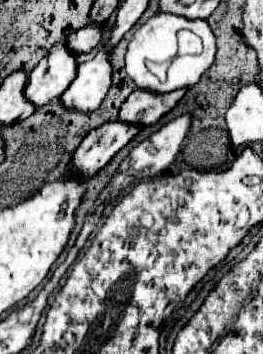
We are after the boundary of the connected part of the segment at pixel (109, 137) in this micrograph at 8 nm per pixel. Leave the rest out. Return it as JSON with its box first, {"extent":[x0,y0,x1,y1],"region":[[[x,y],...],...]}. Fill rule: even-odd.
{"extent":[69,121,141,177],"region":[[[107,121],[101,127],[89,131],[81,145],[75,151],[75,157],[69,169],[75,167],[77,173],[83,177],[95,175],[101,167],[105,167],[113,155],[123,149],[137,133],[141,131],[139,125],[131,125],[125,121]]]}

